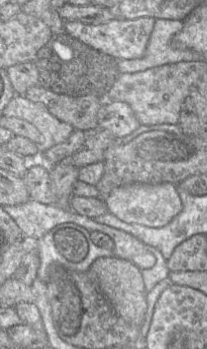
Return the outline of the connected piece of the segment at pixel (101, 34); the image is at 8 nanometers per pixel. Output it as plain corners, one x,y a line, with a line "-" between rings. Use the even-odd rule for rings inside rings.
116,17
112,20
96,24
82,23
79,21
63,21
61,26
65,33
115,59
137,59
145,53
155,20
154,18
148,17
140,17
137,19

